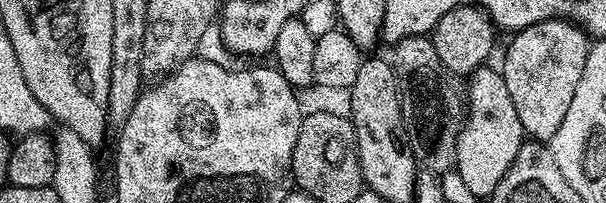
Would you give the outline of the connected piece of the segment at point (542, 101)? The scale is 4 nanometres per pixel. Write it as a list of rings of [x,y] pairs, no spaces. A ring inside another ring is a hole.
[[[557,19],[534,23],[513,37],[516,38],[509,43],[502,64],[506,91],[510,91],[510,99],[514,99],[514,111],[518,111],[518,119],[522,119],[525,134],[541,143],[551,142],[554,131],[558,131],[562,119],[566,119],[578,79],[582,79],[582,67],[586,67],[590,48],[589,34],[571,21]]]

